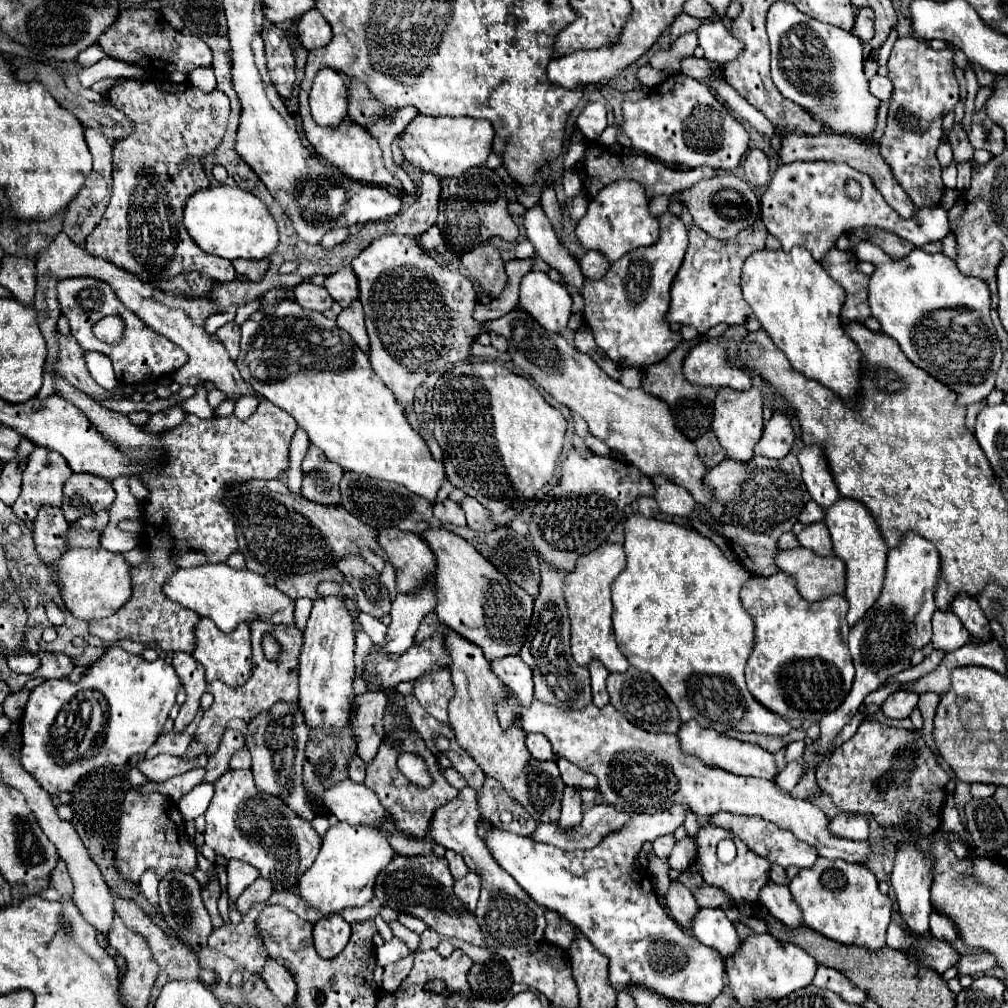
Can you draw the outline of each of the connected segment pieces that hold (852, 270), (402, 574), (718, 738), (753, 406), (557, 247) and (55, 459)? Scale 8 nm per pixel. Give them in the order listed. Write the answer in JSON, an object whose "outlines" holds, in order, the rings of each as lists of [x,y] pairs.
{"outlines":[[[[833,248],[823,262],[823,268],[827,270],[827,274],[833,280],[837,280],[847,292],[847,300],[841,310],[841,320],[845,324],[847,322],[865,322],[871,316],[869,302],[867,302],[869,276],[861,274],[857,270],[857,264],[859,264],[859,260],[853,252],[841,252],[837,248]]],[[[383,528],[379,530],[379,544],[395,568],[397,592],[417,592],[417,588],[425,584],[425,576],[435,572],[435,556],[417,534],[397,528]]],[[[689,720],[681,726],[679,730],[679,738],[681,738],[681,748],[687,754],[695,754],[699,756],[705,764],[723,768],[727,772],[739,774],[739,776],[753,776],[753,778],[777,778],[777,764],[773,754],[769,754],[767,750],[763,750],[757,744],[749,744],[749,742],[739,742],[735,738],[727,738],[723,734],[719,734],[713,728],[701,728],[699,724],[695,724],[695,720]]],[[[721,388],[715,400],[713,432],[717,434],[719,444],[727,450],[727,456],[733,460],[747,462],[753,458],[753,448],[763,434],[763,396],[757,388],[737,392],[733,388]]],[[[541,204],[525,210],[523,226],[525,226],[527,238],[533,242],[535,250],[537,250],[537,256],[543,258],[551,268],[559,270],[565,278],[565,284],[571,284],[577,290],[581,290],[585,276],[581,274],[577,260],[559,244],[559,240],[553,232],[553,226],[549,224]]],[[[37,446],[33,450],[33,454],[29,456],[29,462],[27,462],[27,468],[23,472],[23,486],[21,486],[21,494],[19,498],[15,500],[15,504],[11,506],[15,516],[19,520],[34,521],[37,517],[39,508],[41,506],[61,506],[61,486],[65,486],[65,480],[71,476],[71,468],[67,466],[65,458],[57,452],[49,452],[47,448],[41,448]]]]}

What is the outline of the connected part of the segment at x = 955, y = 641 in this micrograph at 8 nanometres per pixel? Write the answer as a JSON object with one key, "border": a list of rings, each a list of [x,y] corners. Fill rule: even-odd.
{"border":[[[935,610],[933,614],[933,648],[939,652],[951,652],[969,642],[969,632],[953,612]]]}

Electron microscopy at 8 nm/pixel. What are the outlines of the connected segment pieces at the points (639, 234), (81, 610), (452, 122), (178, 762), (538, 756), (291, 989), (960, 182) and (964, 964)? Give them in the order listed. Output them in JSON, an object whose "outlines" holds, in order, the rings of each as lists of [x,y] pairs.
{"outlines":[[[[615,180],[595,198],[597,200],[591,200],[587,214],[577,224],[577,238],[585,250],[597,250],[605,254],[609,262],[615,262],[633,248],[651,246],[657,242],[657,216],[649,212],[649,198],[645,196],[645,188],[641,188],[641,184],[635,180]]],[[[73,548],[67,550],[65,556],[61,556],[61,564],[57,564],[57,582],[63,596],[63,602],[67,610],[81,620],[95,620],[95,618],[107,618],[115,614],[131,596],[131,576],[129,576],[129,564],[123,560],[121,554],[109,552],[105,548]]],[[[417,114],[409,126],[403,130],[399,148],[405,160],[421,172],[429,172],[441,178],[461,176],[473,166],[483,166],[491,154],[493,128],[487,120],[477,118],[451,118],[451,116],[425,116]]],[[[159,754],[151,760],[141,760],[139,770],[153,782],[165,782],[171,780],[173,776],[185,774],[193,768],[203,768],[207,764],[207,756],[197,756],[197,760],[183,760],[181,756],[171,756],[171,754]]],[[[527,734],[525,744],[527,744],[527,750],[531,752],[531,756],[535,760],[553,760],[551,744],[549,744],[549,740],[545,740],[545,736],[541,736],[541,734]]],[[[269,960],[265,970],[261,972],[261,978],[267,982],[269,990],[283,1002],[293,1002],[295,1000],[295,992],[297,992],[297,986],[295,986],[295,980],[293,976],[289,974],[289,970],[285,966],[281,966],[277,960]]],[[[965,164],[957,165],[957,185],[958,190],[967,190],[970,187],[973,169],[965,169]]],[[[979,952],[979,954],[961,956],[961,960],[957,962],[957,968],[959,968],[959,974],[975,976],[979,972],[985,972],[985,970],[993,968],[995,964],[997,964],[997,958],[991,952]]]]}

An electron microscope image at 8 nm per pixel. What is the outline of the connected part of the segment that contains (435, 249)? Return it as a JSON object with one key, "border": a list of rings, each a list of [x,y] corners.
{"border":[[[435,226],[435,228],[429,228],[423,236],[421,236],[421,244],[423,244],[423,248],[425,250],[431,250],[433,254],[437,254],[443,262],[451,262],[451,254],[445,250],[445,246],[443,246],[443,240],[441,240],[443,236],[441,236],[441,232],[439,232],[439,228]]]}

